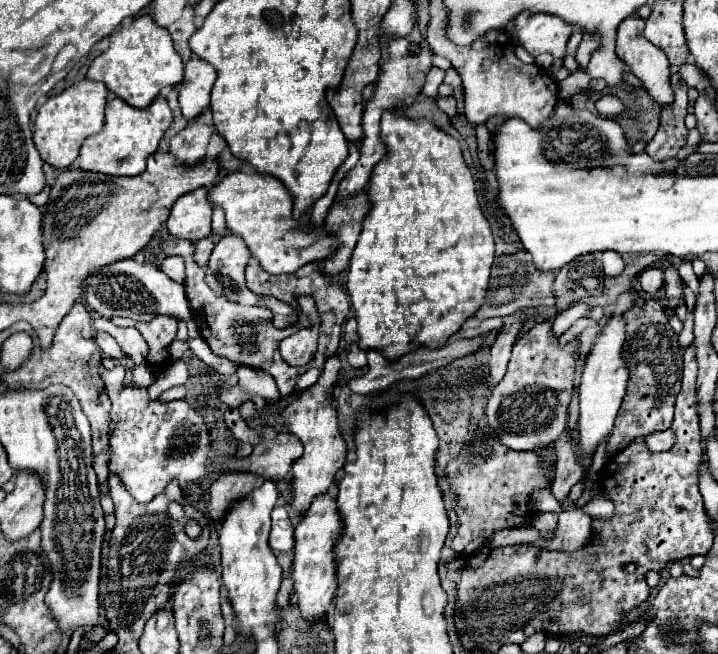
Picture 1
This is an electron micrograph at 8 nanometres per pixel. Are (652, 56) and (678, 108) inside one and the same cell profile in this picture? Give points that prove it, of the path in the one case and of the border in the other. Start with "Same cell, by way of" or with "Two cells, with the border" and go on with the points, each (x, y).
Two cells, with the border (661, 108), (664, 108), (666, 105), (671, 105), (671, 102), (675, 100), (675, 95), (673, 94), (671, 84), (671, 76), (673, 74)

